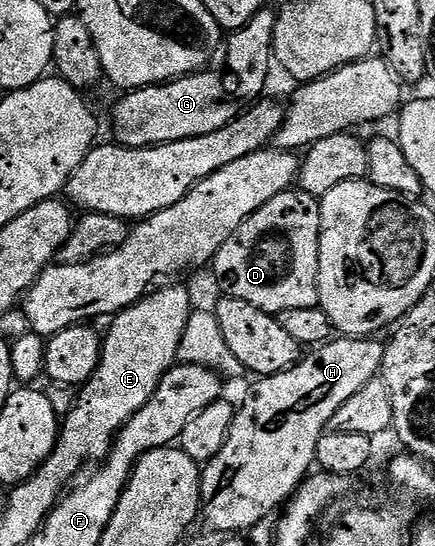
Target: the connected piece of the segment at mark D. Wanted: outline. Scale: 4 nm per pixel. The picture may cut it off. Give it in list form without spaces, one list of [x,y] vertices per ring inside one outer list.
[[[303,190],[279,192],[266,206],[262,206],[218,250],[212,261],[211,271],[216,271],[216,280],[225,297],[233,296],[242,302],[250,302],[263,312],[278,314],[282,310],[306,310],[319,305],[318,258],[320,257],[320,201]]]

